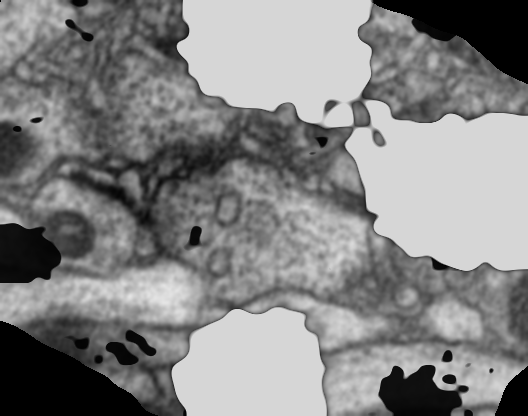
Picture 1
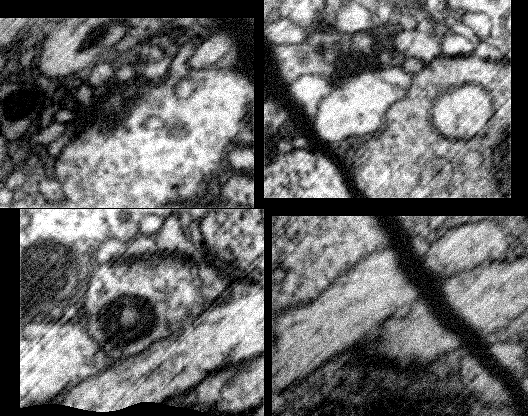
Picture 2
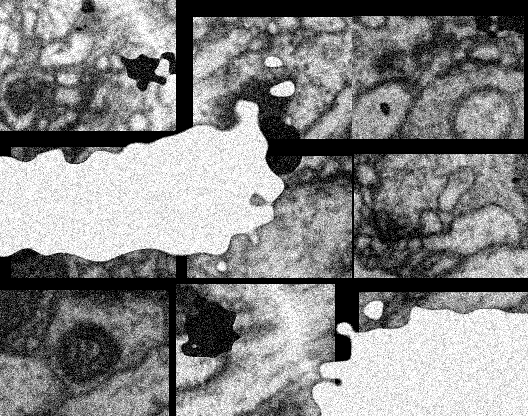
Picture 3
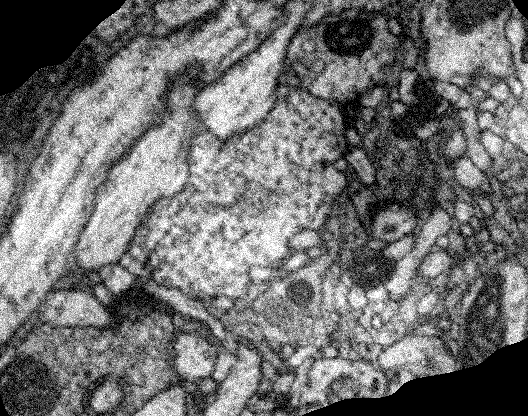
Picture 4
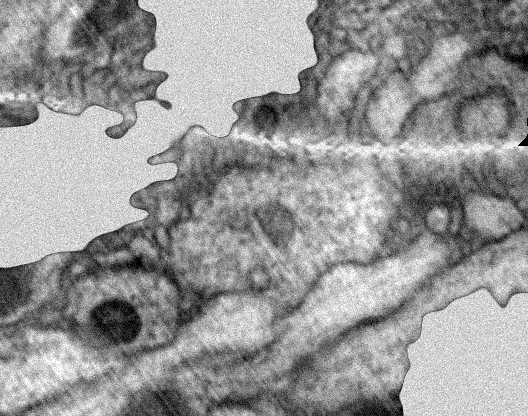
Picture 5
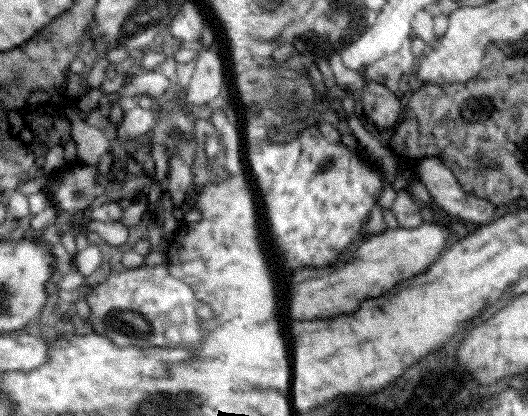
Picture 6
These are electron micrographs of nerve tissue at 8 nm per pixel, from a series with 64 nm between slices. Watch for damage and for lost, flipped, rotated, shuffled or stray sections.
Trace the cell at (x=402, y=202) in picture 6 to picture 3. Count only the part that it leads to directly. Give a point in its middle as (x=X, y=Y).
(x=429, y=224)

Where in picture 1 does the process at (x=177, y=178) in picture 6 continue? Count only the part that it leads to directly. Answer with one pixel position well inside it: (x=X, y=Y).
(x=165, y=170)

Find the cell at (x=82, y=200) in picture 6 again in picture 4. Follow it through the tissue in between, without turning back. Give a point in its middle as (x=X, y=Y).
(x=454, y=147)

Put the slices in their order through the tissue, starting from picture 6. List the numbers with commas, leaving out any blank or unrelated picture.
6, 4, 5, 1, 2, 3

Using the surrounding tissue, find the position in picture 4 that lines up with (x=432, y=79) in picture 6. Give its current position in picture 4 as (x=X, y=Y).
(x=161, y=401)

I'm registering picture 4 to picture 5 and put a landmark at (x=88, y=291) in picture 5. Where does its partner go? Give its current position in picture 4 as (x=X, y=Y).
(x=387, y=49)

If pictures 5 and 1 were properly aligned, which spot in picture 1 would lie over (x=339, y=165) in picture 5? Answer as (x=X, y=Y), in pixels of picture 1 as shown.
(x=342, y=204)

